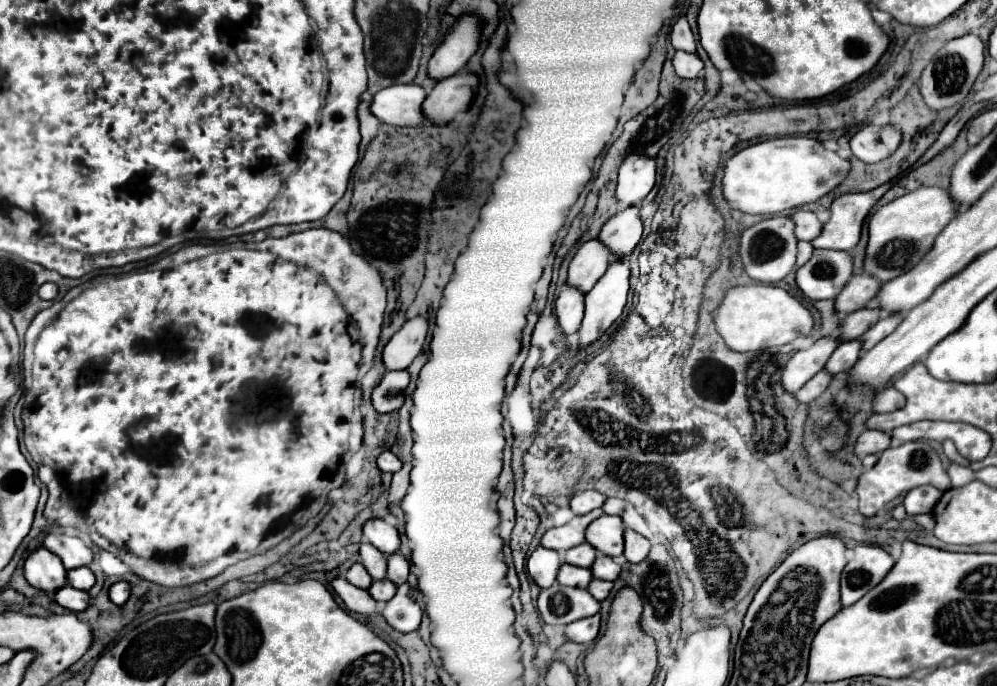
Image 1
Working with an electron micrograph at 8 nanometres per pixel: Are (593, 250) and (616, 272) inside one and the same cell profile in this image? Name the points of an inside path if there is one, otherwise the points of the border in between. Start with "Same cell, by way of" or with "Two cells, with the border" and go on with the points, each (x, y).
Two cells, with the border (586, 294), (593, 289), (597, 281), (605, 274), (609, 263), (613, 259)

